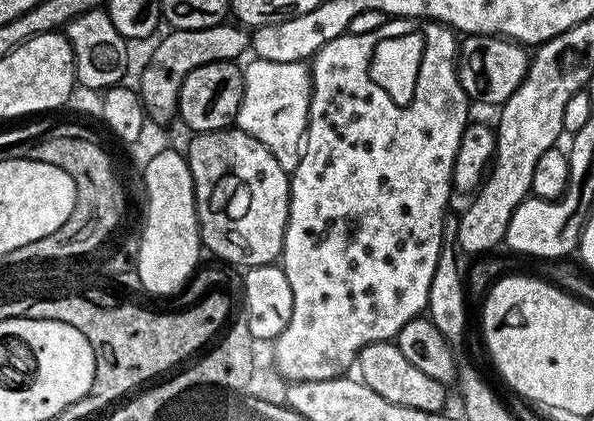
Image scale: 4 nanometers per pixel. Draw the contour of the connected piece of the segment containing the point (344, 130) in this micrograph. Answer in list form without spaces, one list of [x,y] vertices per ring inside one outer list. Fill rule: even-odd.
[[[387,19],[385,23],[376,31],[368,31],[364,35],[356,35],[352,32],[345,32],[341,37],[332,39],[328,43],[324,43],[324,47],[320,47],[320,51],[314,54],[312,60],[309,62],[310,67],[310,122],[306,124],[306,139],[304,148],[302,150],[302,158],[300,163],[294,168],[293,173],[290,174],[290,206],[288,207],[288,227],[284,231],[284,247],[282,248],[282,255],[280,264],[284,275],[288,279],[288,287],[292,287],[292,319],[288,319],[288,327],[284,327],[284,331],[280,336],[274,338],[275,359],[274,364],[277,371],[283,373],[287,378],[287,382],[306,381],[306,380],[332,380],[333,377],[341,377],[351,372],[352,366],[358,360],[358,353],[365,345],[372,343],[380,343],[381,341],[393,342],[398,336],[400,327],[404,327],[404,323],[411,321],[413,317],[419,316],[427,308],[427,301],[429,299],[429,287],[432,285],[433,273],[436,271],[438,256],[441,253],[442,247],[442,221],[445,219],[448,212],[446,200],[452,194],[452,182],[450,180],[450,169],[444,167],[438,170],[434,166],[434,157],[426,150],[426,144],[429,143],[430,137],[451,137],[457,139],[464,135],[468,118],[466,116],[470,113],[472,108],[471,102],[467,100],[466,93],[460,87],[460,79],[458,78],[458,66],[456,58],[458,55],[458,47],[460,41],[456,36],[454,30],[447,29],[446,26],[438,24],[437,21],[427,21],[425,19]],[[413,101],[426,101],[422,105],[423,113],[419,117],[413,117],[410,114],[410,104]]]

